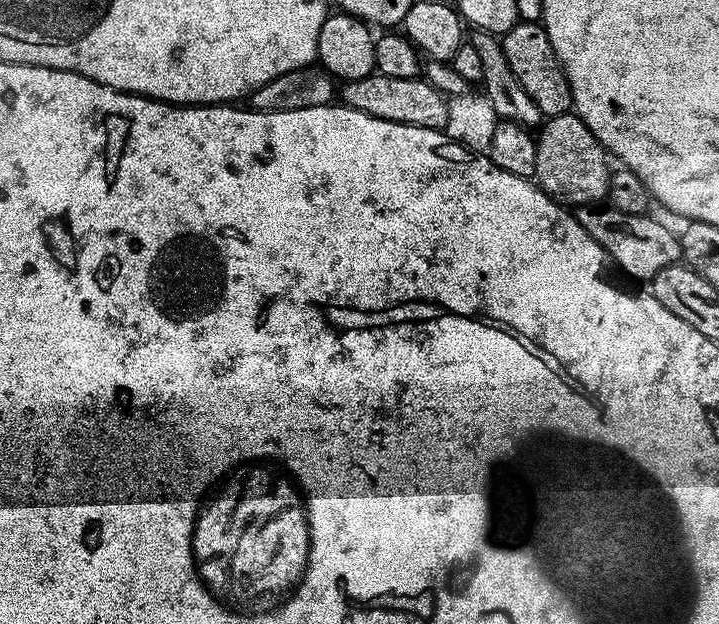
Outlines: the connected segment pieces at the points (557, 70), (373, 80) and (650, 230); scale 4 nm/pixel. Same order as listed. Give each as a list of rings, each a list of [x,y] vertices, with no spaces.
[[[517,22],[511,30],[504,33],[502,43],[514,77],[521,83],[523,90],[526,90],[526,94],[537,103],[538,110],[544,118],[562,116],[573,111],[568,79],[564,77],[560,60],[556,56],[543,23]]]
[[[373,74],[366,78],[347,81],[339,89],[338,96],[339,99],[344,99],[341,101],[347,107],[362,114],[370,114],[374,118],[382,118],[386,122],[437,130],[444,130],[447,126],[448,100],[444,93],[424,78],[386,78]]]
[[[598,204],[581,205],[574,215],[582,228],[602,246],[609,261],[636,280],[651,282],[659,272],[666,270],[666,266],[681,263],[679,235],[671,232],[662,221],[655,220],[655,215],[622,214],[622,210]]]

